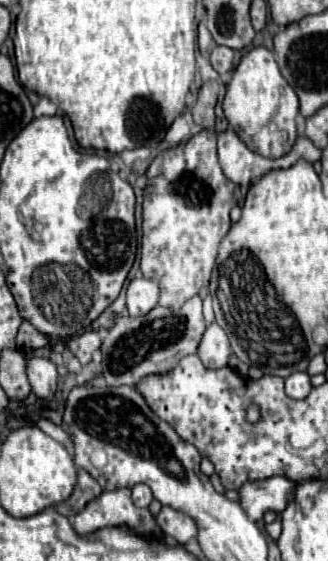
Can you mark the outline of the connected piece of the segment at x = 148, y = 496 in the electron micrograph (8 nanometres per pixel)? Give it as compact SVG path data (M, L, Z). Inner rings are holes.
M136 484L132 488L132 500L134 504L138 504L140 508L148 508L148 504L154 500L152 498L152 490L146 484Z

